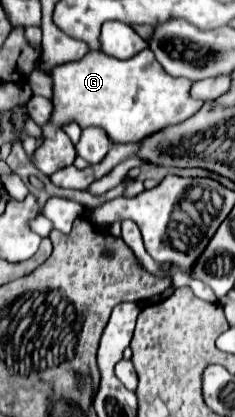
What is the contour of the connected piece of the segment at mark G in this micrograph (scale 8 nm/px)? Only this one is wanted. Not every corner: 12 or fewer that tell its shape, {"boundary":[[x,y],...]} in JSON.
{"boundary":[[150,49],[52,71],[54,127],[138,143],[192,117]]}

